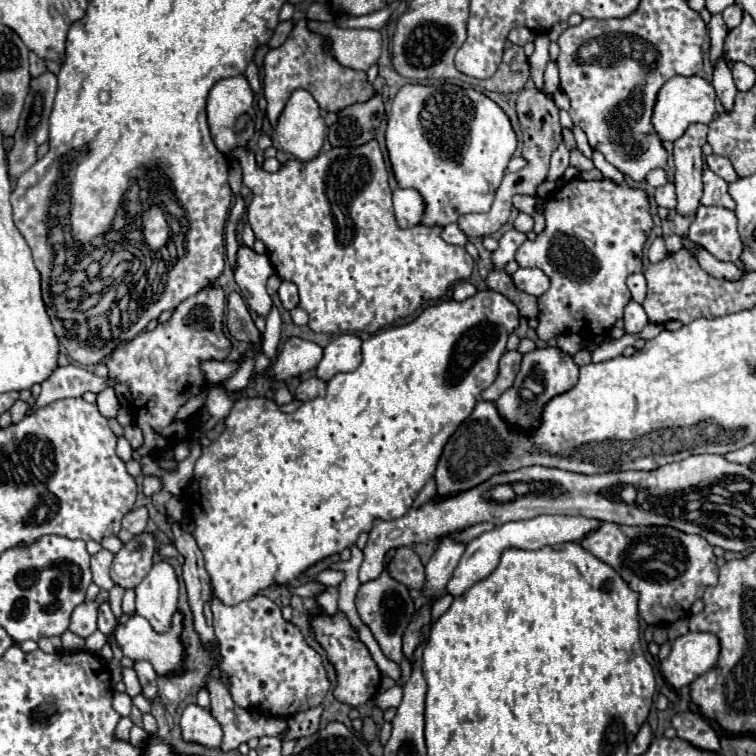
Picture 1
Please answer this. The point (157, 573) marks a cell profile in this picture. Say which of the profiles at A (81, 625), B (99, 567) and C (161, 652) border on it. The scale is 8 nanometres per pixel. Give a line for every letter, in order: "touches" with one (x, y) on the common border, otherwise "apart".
A: apart
B: apart
C: touches (152, 626)

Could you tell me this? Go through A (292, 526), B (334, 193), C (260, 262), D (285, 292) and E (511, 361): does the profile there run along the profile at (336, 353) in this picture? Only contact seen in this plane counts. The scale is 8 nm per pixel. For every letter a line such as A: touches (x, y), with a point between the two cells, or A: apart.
A: touches (355, 368)
B: touches (347, 332)
C: apart
D: apart
E: apart

